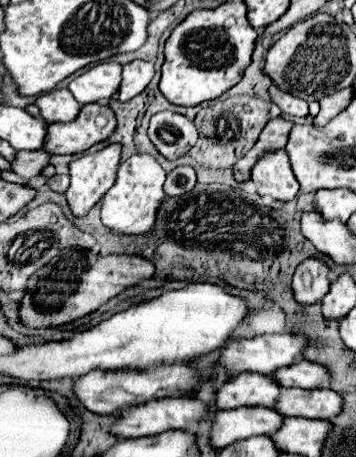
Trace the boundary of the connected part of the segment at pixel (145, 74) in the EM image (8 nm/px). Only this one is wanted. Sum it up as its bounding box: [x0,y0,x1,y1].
[118,61,154,103]

